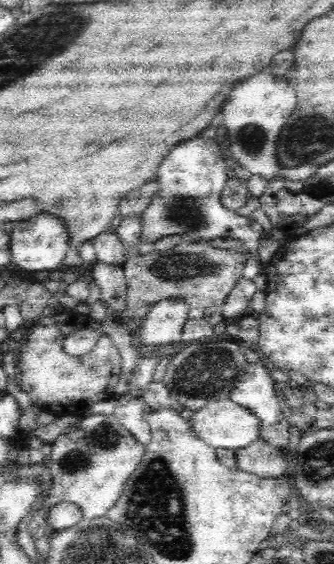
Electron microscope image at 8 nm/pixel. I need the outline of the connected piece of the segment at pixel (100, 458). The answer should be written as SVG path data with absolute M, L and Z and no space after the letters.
M94 415L90 418L82 417L79 424L67 428L48 448L47 458L52 475L52 484L47 490L46 499L42 500L42 507L51 507L60 502L76 503L83 512L84 518L96 519L103 517L119 498L124 482L134 471L142 459L145 449L132 438L132 435L120 423L116 416Z

